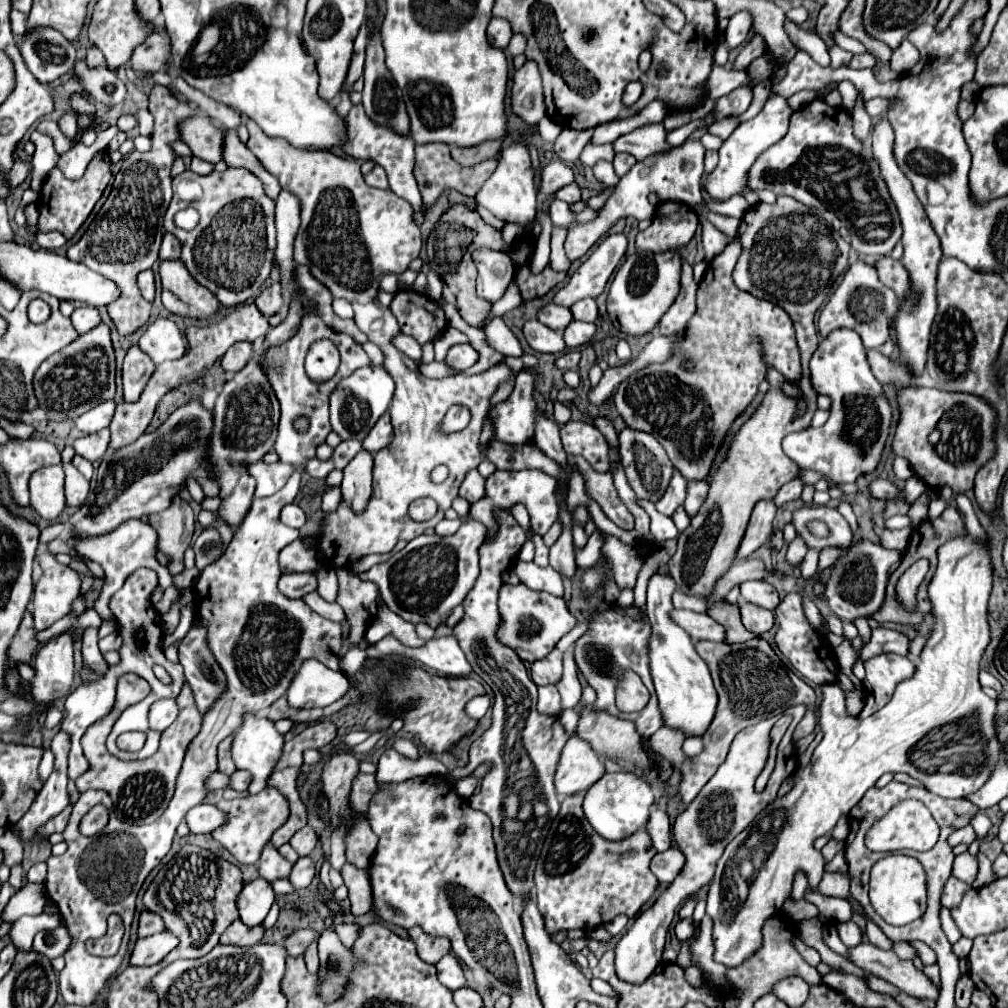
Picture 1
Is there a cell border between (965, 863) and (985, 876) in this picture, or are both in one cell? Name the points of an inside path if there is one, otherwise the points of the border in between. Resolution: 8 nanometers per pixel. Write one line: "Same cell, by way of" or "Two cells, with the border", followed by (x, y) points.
Two cells, with the border (971, 883), (973, 883), (976, 880), (976, 877), (978, 876), (979, 863), (977, 860), (977, 856)

